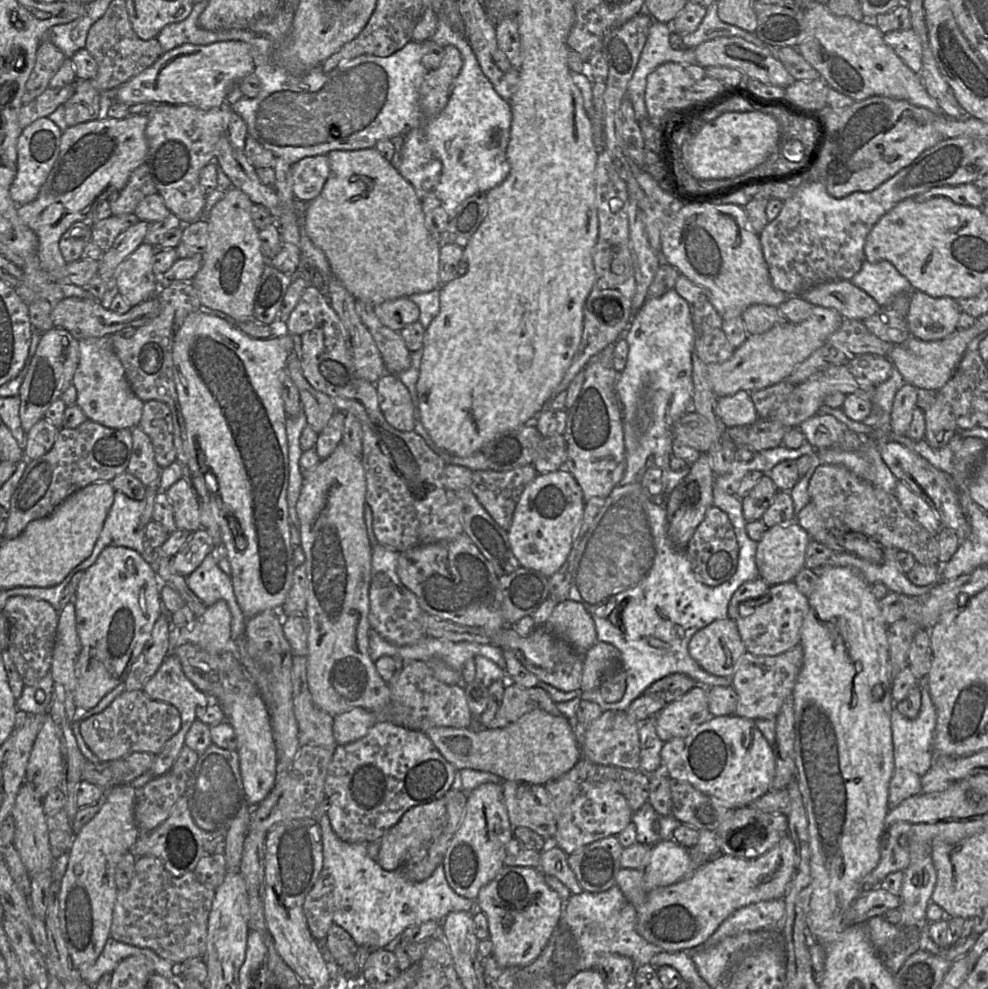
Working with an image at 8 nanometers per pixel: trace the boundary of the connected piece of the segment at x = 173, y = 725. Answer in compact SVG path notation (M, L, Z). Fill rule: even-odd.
M125 690L102 712L81 720L79 725L87 747L100 761L111 762L133 752L158 754L165 743L179 731L181 715L175 706L152 700L143 690Z

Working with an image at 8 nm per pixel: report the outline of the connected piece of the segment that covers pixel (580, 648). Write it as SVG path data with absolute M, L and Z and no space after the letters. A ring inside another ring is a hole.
M570 599L556 605L544 626L583 655L598 642L591 615L583 604Z

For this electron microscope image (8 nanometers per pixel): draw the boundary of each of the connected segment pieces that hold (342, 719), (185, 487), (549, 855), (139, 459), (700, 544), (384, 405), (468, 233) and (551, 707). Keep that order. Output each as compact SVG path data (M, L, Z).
M355 707L333 717L333 735L338 745L345 745L363 738L378 722L377 714Z
M182 477L166 490L178 529L194 532L201 527L199 499L189 481Z
M551 844L540 852L539 869L544 875L556 877L569 889L571 894L580 894L583 889L571 870L567 857L568 855L562 849Z
M139 426L131 429L132 452L127 472L135 476L144 486L159 484L161 468L155 461L150 438Z
M712 505L689 540L686 552L694 575L704 585L716 587L730 580L737 569L739 545L728 515Z
M385 373L375 383L379 405L387 422L395 429L415 430L414 406L407 387L397 375Z
M475 193L457 208L443 235L443 243L465 247L487 213L486 193Z
M508 682L501 707L488 728L503 728L534 709L541 709L554 716L561 715L556 703L543 688L524 688Z

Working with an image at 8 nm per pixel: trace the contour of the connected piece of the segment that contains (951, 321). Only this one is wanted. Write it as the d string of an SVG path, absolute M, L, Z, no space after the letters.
M913 291L906 321L912 337L936 341L957 330L960 313L957 301L952 298L931 297L921 291Z

